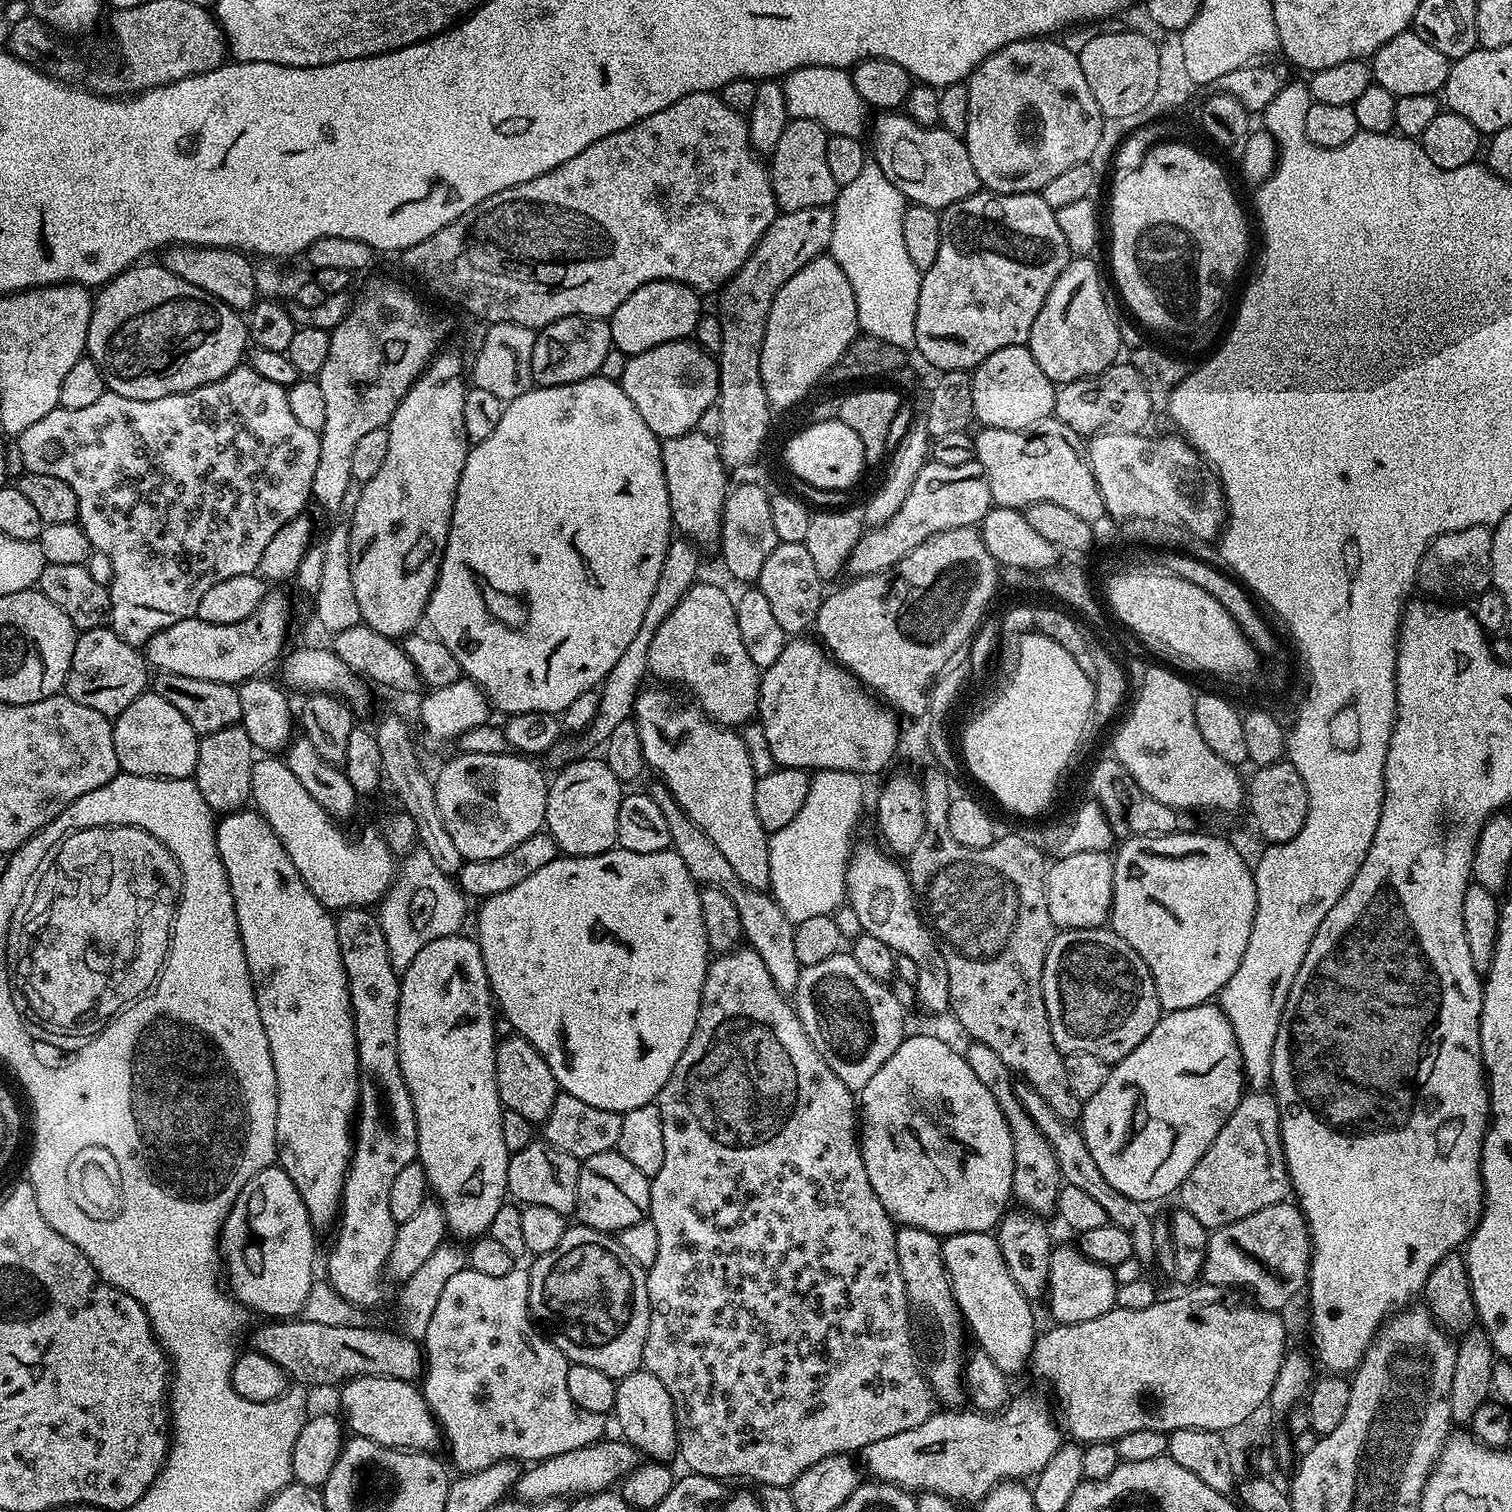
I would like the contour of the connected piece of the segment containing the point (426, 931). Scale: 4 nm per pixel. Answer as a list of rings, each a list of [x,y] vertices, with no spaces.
[[[415,847],[399,861],[392,887],[378,905],[378,919],[382,934],[386,934],[386,950],[397,973],[403,974],[422,946],[430,946],[438,938],[455,936],[464,924],[469,901],[460,891],[457,881],[446,875],[434,863],[426,850]]]

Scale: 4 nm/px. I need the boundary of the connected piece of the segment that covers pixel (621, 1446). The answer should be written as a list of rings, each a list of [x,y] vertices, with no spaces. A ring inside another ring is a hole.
[[[623,1438],[615,1439],[597,1440],[582,1449],[584,1456],[600,1456],[600,1464],[591,1464],[590,1461],[584,1460],[577,1468],[571,1468],[567,1464],[570,1460],[569,1454],[558,1454],[525,1467],[514,1489],[515,1499],[534,1504],[540,1501],[559,1501],[561,1498],[593,1496],[596,1492],[609,1491],[613,1486],[619,1485],[625,1476],[629,1476],[642,1460],[641,1453],[636,1451],[633,1444]]]

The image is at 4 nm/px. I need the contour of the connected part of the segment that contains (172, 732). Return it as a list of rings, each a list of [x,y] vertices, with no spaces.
[[[145,690],[122,714],[115,717],[114,754],[118,754],[120,772],[135,776],[160,776],[164,780],[186,780],[195,777],[198,762],[200,736],[163,698],[158,698],[150,690]]]

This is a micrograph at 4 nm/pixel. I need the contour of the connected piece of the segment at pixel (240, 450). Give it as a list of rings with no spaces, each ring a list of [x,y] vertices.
[[[241,366],[226,374],[226,378],[218,378],[218,382],[153,400],[135,400],[106,390],[102,398],[98,398],[98,402],[83,410],[66,410],[62,407],[50,410],[46,418],[38,418],[34,426],[22,430],[18,444],[20,460],[27,471],[50,474],[50,478],[62,478],[62,482],[66,482],[66,486],[74,490],[77,498],[76,520],[86,534],[89,545],[108,556],[108,564],[112,567],[112,580],[108,584],[108,618],[112,632],[118,634],[118,638],[122,638],[122,642],[126,642],[131,648],[139,649],[154,634],[158,634],[158,630],[174,626],[174,622],[193,619],[202,594],[206,594],[210,586],[218,586],[218,582],[226,582],[226,578],[238,578],[238,574],[253,574],[259,569],[262,550],[266,550],[270,538],[274,538],[274,534],[278,534],[278,530],[282,530],[286,522],[301,515],[305,511],[304,507],[312,500],[314,470],[318,470],[320,434],[314,430],[306,430],[306,426],[301,426],[295,420],[284,386],[262,378],[252,367]]]

